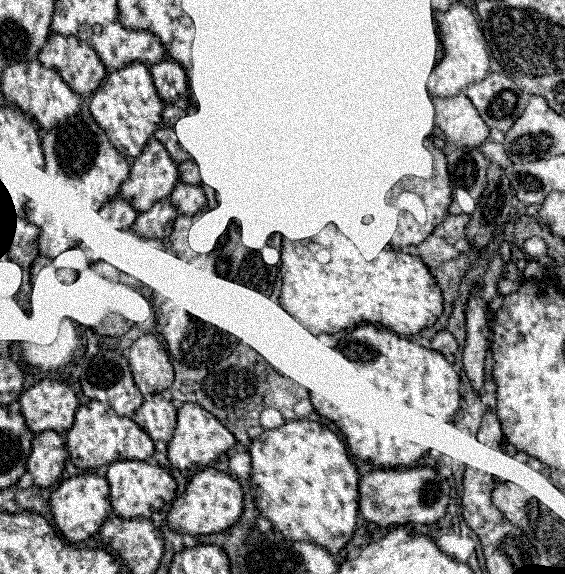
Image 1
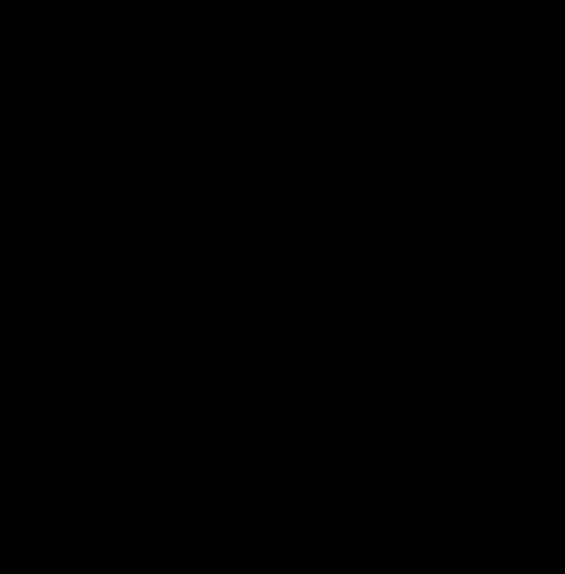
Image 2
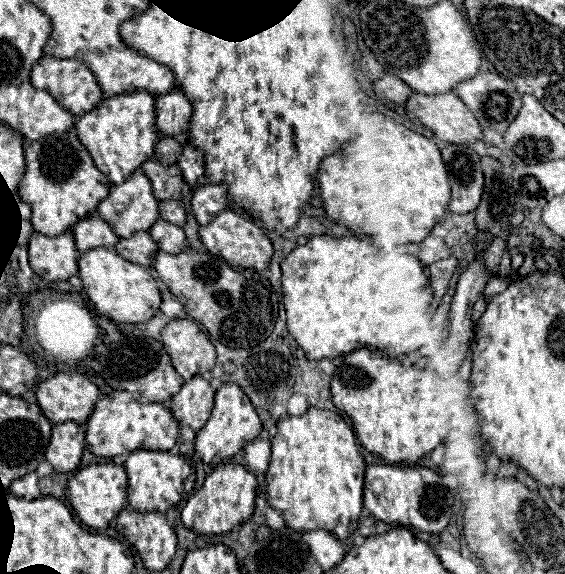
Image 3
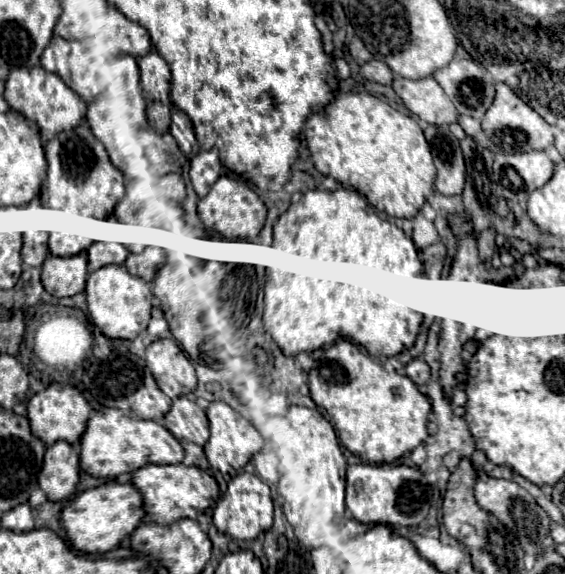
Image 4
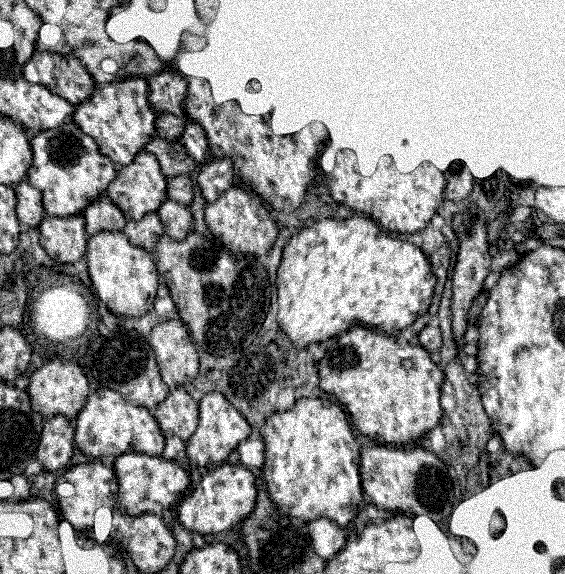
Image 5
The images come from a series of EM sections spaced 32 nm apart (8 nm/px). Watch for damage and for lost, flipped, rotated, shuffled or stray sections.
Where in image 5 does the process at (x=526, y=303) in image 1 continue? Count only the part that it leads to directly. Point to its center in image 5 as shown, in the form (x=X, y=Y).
(x=541, y=376)

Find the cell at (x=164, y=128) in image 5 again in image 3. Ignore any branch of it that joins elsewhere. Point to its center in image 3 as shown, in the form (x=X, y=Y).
(x=167, y=152)

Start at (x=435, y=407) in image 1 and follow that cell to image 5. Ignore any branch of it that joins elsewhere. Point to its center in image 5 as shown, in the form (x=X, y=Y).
(x=391, y=390)

